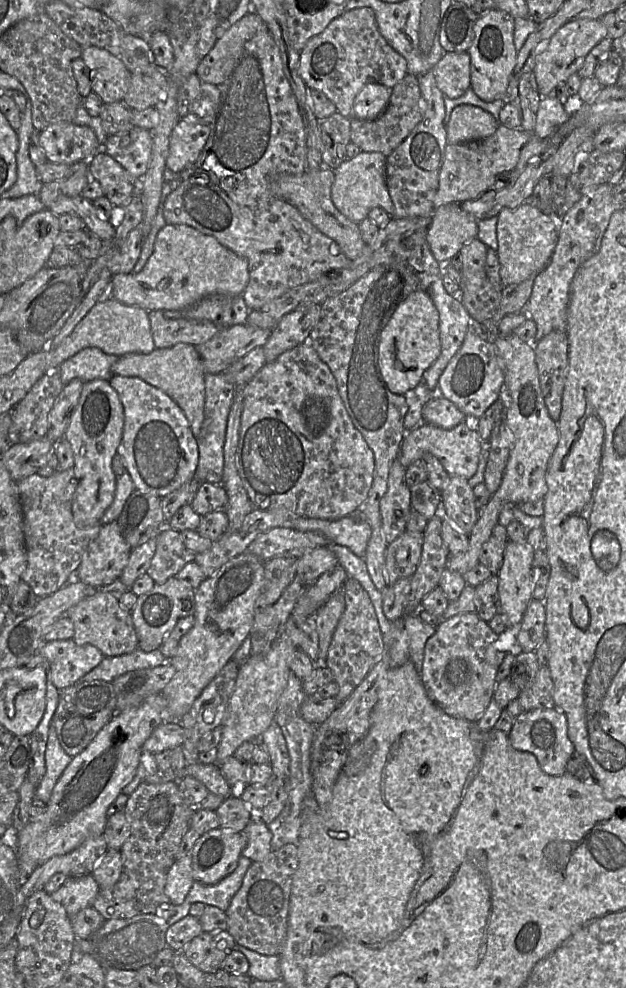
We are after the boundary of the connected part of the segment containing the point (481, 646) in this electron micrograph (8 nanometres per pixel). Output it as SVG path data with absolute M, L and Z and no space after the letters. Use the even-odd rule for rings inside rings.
M459 613L443 619L436 632L427 640L421 670L423 685L429 698L450 716L477 722L493 698L496 674L506 653L495 647L499 635L477 613Z

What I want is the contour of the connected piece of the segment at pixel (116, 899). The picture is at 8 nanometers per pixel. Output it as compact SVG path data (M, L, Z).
M143 781L129 796L124 811L131 825L131 835L121 848L121 876L112 888L100 889L92 905L106 920L154 913L161 904L171 903L164 890L167 874L180 856L180 845L195 810L177 781Z

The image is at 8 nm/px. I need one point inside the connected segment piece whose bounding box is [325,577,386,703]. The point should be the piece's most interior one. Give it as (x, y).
(357, 644)

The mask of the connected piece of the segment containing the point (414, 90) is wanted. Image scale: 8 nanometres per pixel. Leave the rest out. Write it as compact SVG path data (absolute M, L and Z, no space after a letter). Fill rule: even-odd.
M407 73L392 88L390 101L385 112L374 120L351 119L351 141L364 152L379 152L389 156L420 123L426 110L418 83L418 77Z

